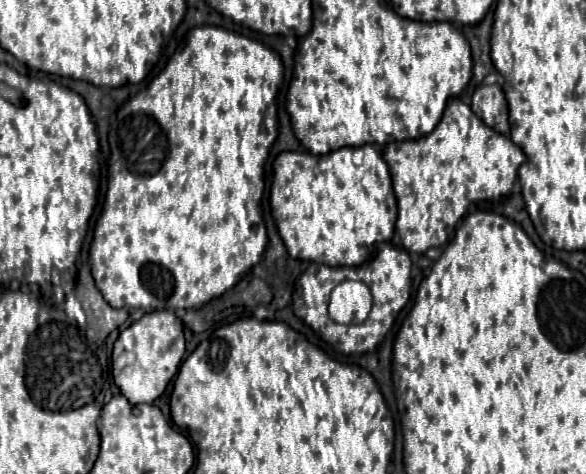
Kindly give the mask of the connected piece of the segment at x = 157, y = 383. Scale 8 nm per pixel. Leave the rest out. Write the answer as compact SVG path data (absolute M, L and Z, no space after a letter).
M155 310L131 322L125 330L121 330L119 338L113 346L113 378L121 388L121 394L131 400L131 404L153 402L157 400L167 384L179 370L179 364L185 354L185 336L183 322L175 316L173 310Z

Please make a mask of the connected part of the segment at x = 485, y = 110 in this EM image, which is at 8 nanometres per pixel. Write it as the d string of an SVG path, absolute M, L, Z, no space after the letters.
M481 84L471 96L471 108L489 128L495 128L501 134L509 134L507 100L499 84Z

